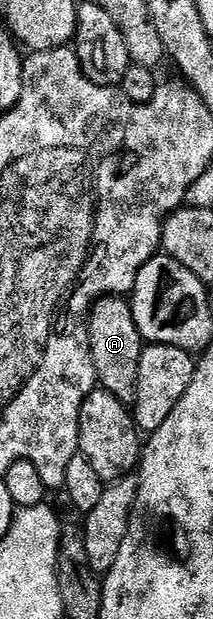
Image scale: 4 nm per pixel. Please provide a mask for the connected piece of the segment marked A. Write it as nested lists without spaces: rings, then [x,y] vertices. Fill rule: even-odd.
[[[102,296],[89,311],[89,343],[100,389],[111,392],[120,402],[132,404],[139,388],[139,360],[147,345],[135,324],[130,299],[125,296]]]

